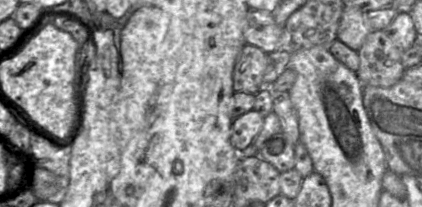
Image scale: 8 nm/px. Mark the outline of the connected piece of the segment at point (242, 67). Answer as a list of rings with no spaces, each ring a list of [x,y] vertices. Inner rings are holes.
[[[245,43],[233,69],[234,92],[257,94],[264,86],[266,66],[267,54],[259,47]]]

